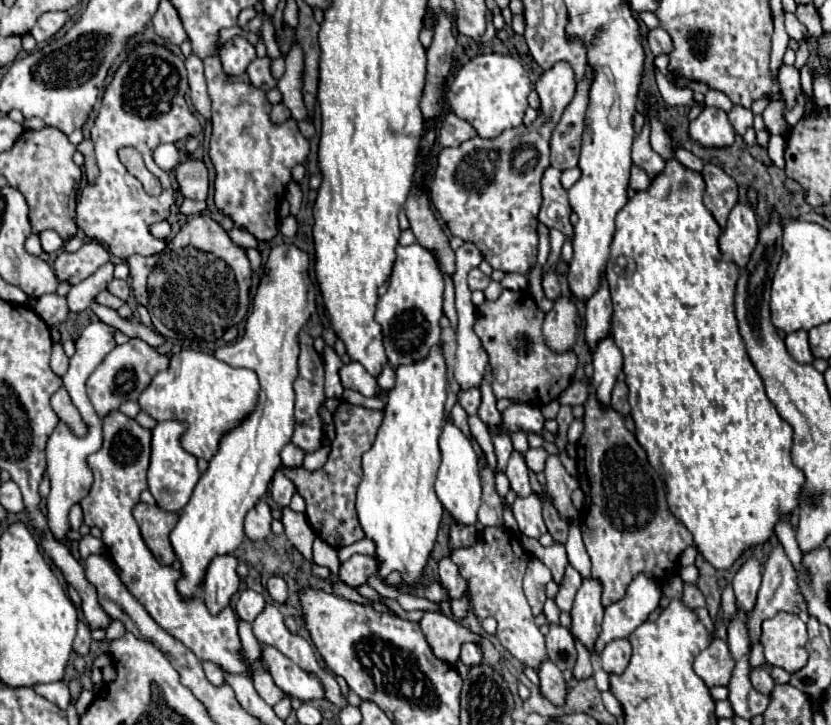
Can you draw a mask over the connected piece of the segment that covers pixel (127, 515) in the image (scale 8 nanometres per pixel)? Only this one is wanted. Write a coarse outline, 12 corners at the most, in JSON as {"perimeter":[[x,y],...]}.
{"perimeter":[[120,411],[88,459],[80,501],[122,583],[200,661],[246,675],[238,617],[214,617],[154,559],[132,509],[148,487],[148,429]]}

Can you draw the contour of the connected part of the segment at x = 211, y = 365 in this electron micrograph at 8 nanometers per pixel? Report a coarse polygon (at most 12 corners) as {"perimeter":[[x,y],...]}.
{"perimeter":[[210,353],[170,355],[138,403],[186,421],[182,447],[210,461],[256,409],[258,377]]}

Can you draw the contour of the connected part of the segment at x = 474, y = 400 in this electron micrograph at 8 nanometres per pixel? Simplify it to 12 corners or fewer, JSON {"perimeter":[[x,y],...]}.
{"perimeter":[[478,387],[460,391],[458,401],[468,415],[480,407]]}

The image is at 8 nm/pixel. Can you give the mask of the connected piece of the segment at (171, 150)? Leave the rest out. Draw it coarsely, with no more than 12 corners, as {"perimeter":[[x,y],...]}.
{"perimeter":[[164,143],[154,151],[160,169],[172,171],[178,165],[178,149]]}

